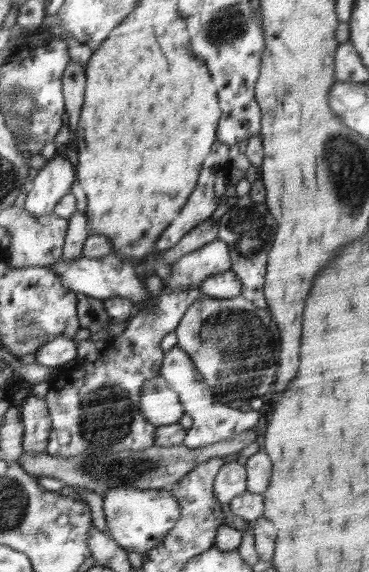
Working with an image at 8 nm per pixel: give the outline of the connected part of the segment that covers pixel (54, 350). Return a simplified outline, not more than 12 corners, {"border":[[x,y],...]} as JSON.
{"border":[[53,337],[34,351],[35,363],[65,368],[77,360],[77,346]]}

